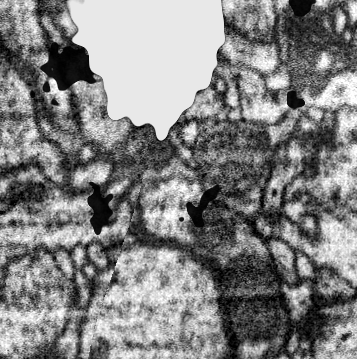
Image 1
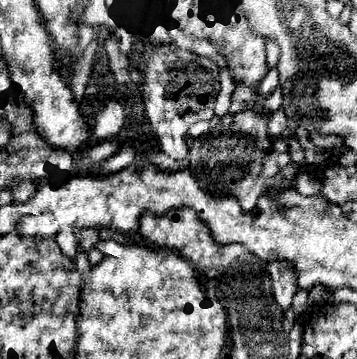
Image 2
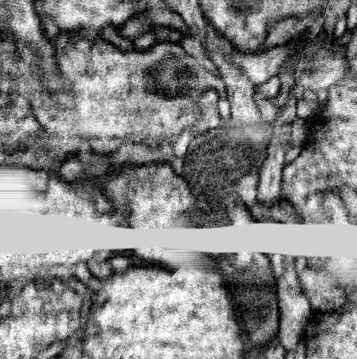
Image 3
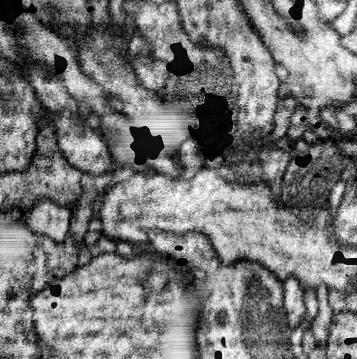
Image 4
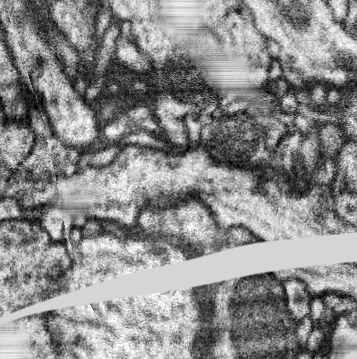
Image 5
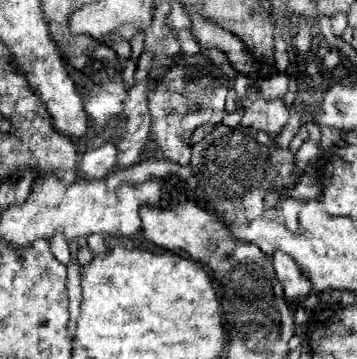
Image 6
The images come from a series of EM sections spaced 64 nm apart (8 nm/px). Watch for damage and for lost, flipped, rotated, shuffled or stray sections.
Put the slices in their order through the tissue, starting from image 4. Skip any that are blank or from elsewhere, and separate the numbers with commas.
4, 5, 2, 6, 1, 3

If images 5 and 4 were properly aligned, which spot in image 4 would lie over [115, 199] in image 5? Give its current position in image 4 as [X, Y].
[124, 218]

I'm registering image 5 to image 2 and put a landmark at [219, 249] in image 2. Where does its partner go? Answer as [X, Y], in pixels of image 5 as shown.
[228, 225]

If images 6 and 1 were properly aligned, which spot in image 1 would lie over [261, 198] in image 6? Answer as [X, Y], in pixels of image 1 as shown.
[264, 190]

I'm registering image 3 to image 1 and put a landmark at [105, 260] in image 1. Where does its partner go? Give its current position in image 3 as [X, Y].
[105, 270]

